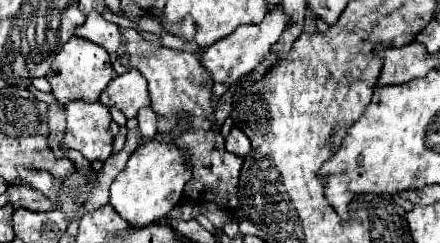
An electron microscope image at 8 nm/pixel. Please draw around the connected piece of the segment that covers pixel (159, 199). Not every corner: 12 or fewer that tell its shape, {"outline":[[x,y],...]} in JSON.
{"outline":[[148,141],[110,187],[130,227],[170,213],[192,173],[176,145]]}

